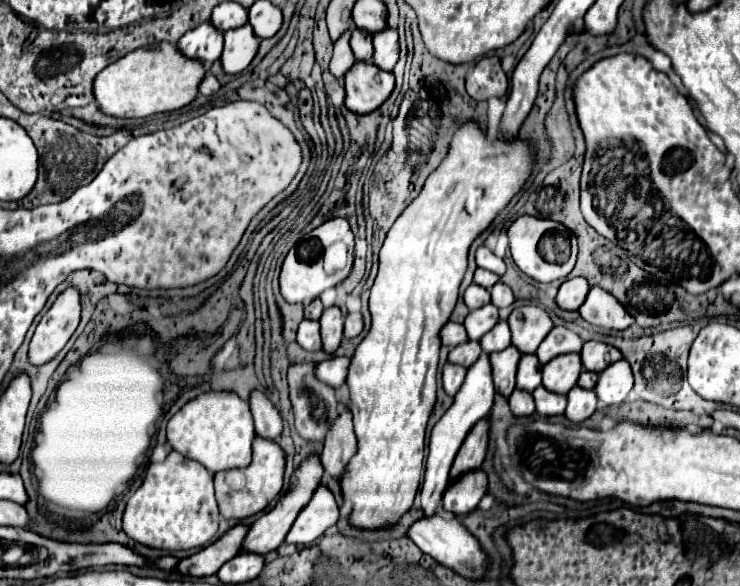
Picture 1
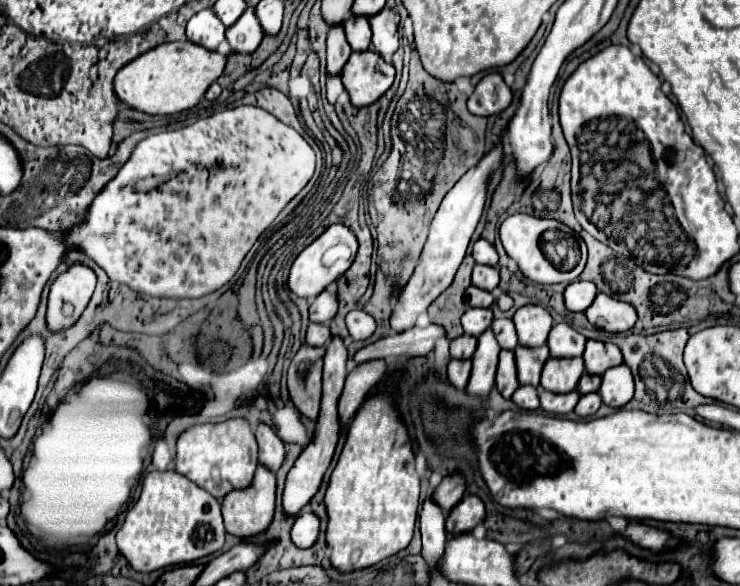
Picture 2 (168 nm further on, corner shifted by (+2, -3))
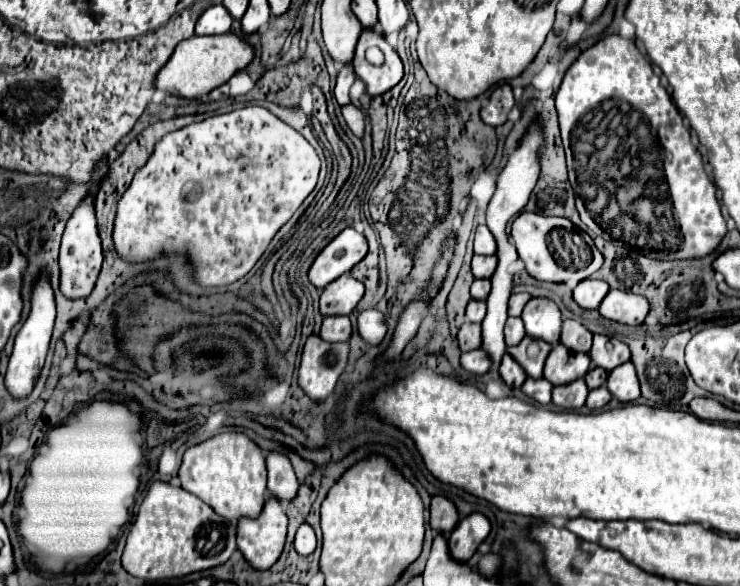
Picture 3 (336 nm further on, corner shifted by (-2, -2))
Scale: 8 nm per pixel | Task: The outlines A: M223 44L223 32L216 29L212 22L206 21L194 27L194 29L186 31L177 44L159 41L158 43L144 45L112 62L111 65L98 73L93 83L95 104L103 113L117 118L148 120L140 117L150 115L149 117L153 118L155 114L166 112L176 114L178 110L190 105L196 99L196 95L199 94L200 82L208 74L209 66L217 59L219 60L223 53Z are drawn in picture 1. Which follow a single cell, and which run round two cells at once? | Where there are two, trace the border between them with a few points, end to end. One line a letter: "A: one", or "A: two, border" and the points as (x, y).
A: two, border (177, 44), (176, 46), (186, 56), (203, 61), (208, 66)

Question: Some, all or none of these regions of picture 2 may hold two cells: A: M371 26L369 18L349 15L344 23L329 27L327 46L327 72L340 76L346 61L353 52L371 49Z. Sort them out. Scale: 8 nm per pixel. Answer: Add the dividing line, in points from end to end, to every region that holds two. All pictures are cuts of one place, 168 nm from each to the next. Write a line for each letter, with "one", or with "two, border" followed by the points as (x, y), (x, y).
A: two, border (343, 23), (346, 41), (353, 50)

